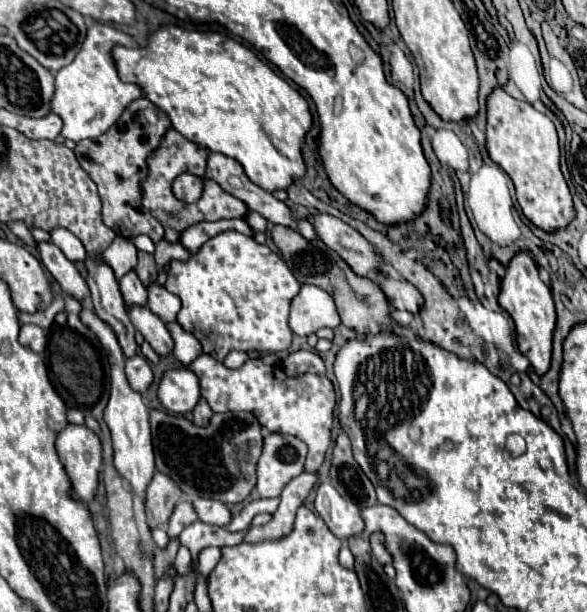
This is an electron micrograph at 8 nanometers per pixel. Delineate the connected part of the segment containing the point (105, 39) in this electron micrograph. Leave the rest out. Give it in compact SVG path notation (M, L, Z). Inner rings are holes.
M92 24L88 28L86 42L74 62L56 72L56 90L50 100L50 110L58 114L64 122L62 136L74 142L84 138L94 138L104 134L126 110L130 102L142 96L142 88L138 84L128 84L118 78L118 70L114 66L112 50L114 46L140 46L132 36L122 30L106 24Z

